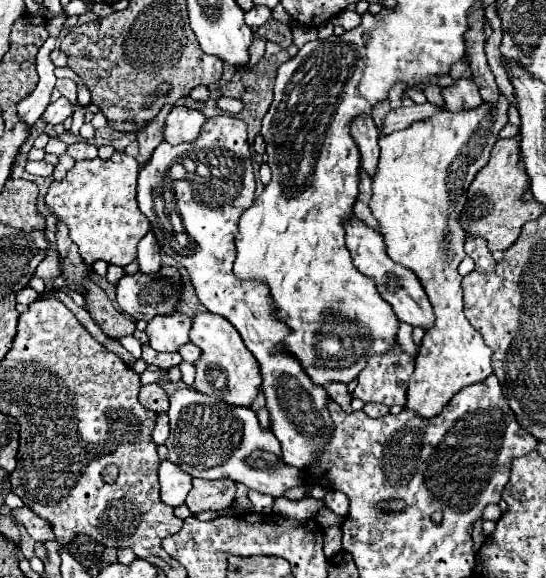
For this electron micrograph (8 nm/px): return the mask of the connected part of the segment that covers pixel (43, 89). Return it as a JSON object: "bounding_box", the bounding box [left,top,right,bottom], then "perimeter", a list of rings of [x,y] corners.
{"bounding_box":[19,37,57,127],"perimeter":[[[49,37],[43,47],[39,49],[37,53],[37,73],[39,73],[39,83],[37,83],[37,89],[19,103],[19,117],[29,125],[33,127],[35,121],[43,115],[45,107],[49,105],[49,97],[51,97],[51,91],[55,87],[55,73],[53,73],[53,63],[49,59],[51,51],[57,47],[57,39],[55,37]]]}

